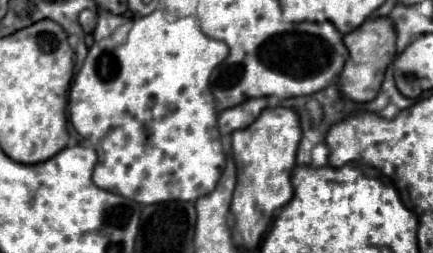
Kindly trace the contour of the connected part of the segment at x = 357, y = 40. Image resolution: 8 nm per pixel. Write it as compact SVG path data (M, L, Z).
M379 17L379 19L369 19L365 21L361 27L357 27L355 31L347 33L343 37L345 41L345 47L349 49L349 57L345 61L345 67L339 75L339 91L355 101L355 103L367 103L371 99L375 99L379 87L381 87L381 81L383 81L383 75L385 75L385 69L387 65L393 61L395 57L395 33L393 33L393 25L387 17Z

